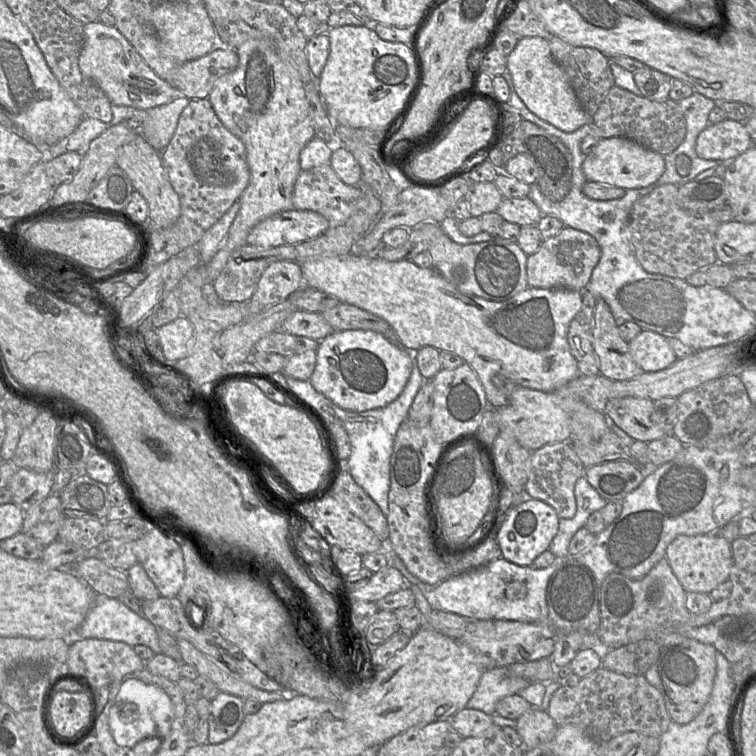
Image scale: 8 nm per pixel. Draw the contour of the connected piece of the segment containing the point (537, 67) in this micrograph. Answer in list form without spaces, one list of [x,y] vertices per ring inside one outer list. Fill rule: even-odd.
[[[525,37],[518,40],[507,56],[509,71],[515,90],[527,108],[556,128],[571,133],[591,122],[572,89],[563,68],[553,59],[548,40],[542,37]]]

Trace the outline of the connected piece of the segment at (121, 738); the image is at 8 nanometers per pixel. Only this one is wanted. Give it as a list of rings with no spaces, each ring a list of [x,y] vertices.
[[[137,679],[120,681],[109,715],[111,734],[118,745],[132,748],[146,738],[163,739],[170,732],[172,720],[172,703],[162,688]]]

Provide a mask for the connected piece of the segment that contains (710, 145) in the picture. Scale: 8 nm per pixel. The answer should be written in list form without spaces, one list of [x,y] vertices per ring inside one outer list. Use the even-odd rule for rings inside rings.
[[[726,119],[709,124],[697,137],[696,153],[706,160],[734,160],[753,145],[745,124]]]

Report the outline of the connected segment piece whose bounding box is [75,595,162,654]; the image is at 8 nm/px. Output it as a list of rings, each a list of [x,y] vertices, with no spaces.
[[[95,595],[95,601],[82,624],[76,629],[75,637],[96,638],[126,643],[132,647],[145,645],[155,654],[162,653],[157,628],[144,616],[140,616],[118,598]]]

